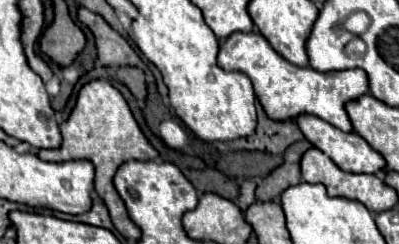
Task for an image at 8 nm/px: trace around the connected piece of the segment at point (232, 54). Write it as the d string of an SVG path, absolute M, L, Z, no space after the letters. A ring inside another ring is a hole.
M259 31L233 33L229 39L221 41L219 65L225 71L241 71L249 75L265 113L269 119L277 121L293 121L299 115L315 115L345 133L353 133L345 103L357 101L369 93L369 79L365 71L349 69L339 73L319 73L313 67L297 67L283 59Z

